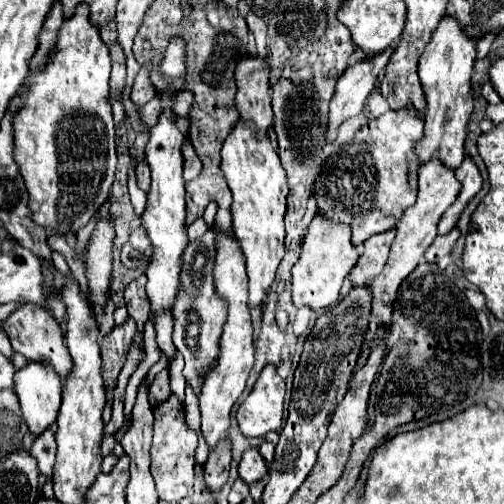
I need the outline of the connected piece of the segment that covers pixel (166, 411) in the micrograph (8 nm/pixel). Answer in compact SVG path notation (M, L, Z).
M171 395L167 401L159 403L155 409L153 423L153 447L151 447L151 473L157 485L157 493L163 501L179 501L189 495L193 487L193 467L195 467L195 447L197 435L185 423L185 409L179 399Z

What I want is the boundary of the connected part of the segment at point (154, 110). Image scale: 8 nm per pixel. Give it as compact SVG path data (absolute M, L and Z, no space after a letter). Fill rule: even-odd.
M151 99L141 107L141 121L149 127L159 117L159 99Z

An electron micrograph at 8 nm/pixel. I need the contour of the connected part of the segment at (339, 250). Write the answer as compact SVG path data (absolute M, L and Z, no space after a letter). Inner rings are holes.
M321 215L313 217L307 235L305 245L301 247L301 257L291 269L291 299L295 307L309 307L311 311L321 311L327 307L333 307L339 299L339 289L343 279L349 275L349 271L355 267L359 253L351 245L351 229L349 225L329 221Z

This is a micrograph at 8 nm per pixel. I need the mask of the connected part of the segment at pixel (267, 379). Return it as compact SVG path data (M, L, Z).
M265 365L253 391L249 393L249 397L241 403L241 407L237 411L237 423L239 423L241 431L247 437L263 437L269 431L277 431L283 421L283 397L285 397L285 381L277 375L275 365Z

